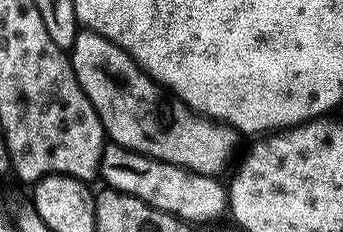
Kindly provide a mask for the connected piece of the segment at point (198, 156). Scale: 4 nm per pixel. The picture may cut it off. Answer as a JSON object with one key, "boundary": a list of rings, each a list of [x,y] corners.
{"boundary":[[[78,29],[71,61],[75,76],[87,100],[91,100],[112,145],[214,176],[220,175],[220,170],[232,160],[237,150],[238,131],[198,114],[180,100],[168,102],[162,87],[140,64],[102,34]]]}

